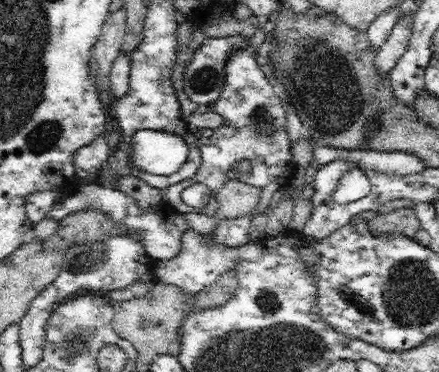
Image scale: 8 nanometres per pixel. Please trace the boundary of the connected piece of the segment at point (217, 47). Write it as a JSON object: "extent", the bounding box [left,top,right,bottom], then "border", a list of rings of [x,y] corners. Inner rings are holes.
{"extent":[184,36,257,105],"border":[[[232,36],[203,40],[185,68],[184,91],[191,101],[208,105],[219,98],[225,84],[227,56],[239,48],[248,48],[257,58],[256,46],[251,39]]]}

